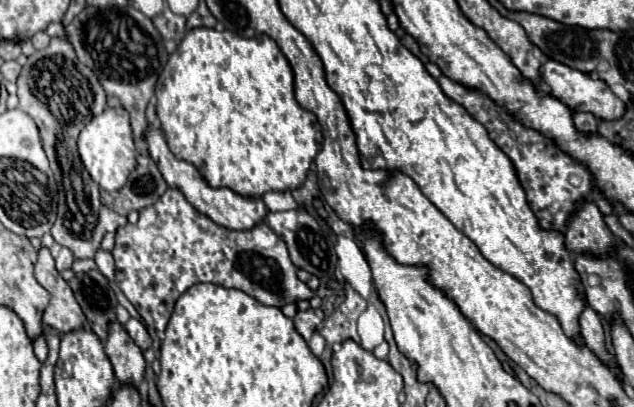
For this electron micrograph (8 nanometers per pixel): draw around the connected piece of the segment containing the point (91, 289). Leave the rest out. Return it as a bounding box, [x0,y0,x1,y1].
[70,269,116,341]

